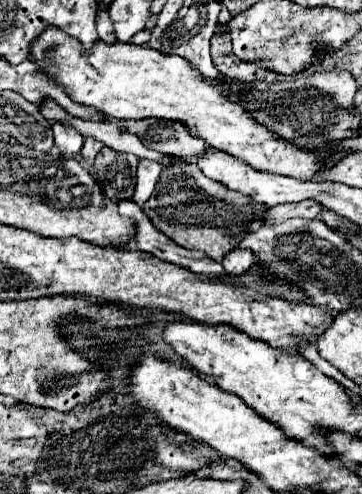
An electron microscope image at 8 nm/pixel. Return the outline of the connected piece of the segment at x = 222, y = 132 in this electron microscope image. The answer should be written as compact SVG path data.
M47 27L41 33L41 37L33 43L31 53L35 57L35 63L41 65L41 69L51 79L61 83L65 87L65 91L71 95L71 99L75 99L77 103L83 103L87 107L93 107L111 119L157 117L157 119L165 119L165 121L179 121L189 129L189 133L203 139L211 149L225 151L225 153L245 161L247 165L251 165L257 171L277 173L277 175L293 177L299 181L311 181L317 173L327 171L335 165L327 157L317 159L315 151L305 151L293 143L287 143L285 139L275 135L271 129L257 123L249 115L249 111L245 111L239 103L229 101L229 97L225 93L221 93L215 85L211 85L189 61L185 61L177 55L163 55L163 53L151 51L149 47L143 47L143 45L131 45L131 43L119 43L119 41L115 45L105 45L103 41L99 41L93 47L91 57L89 57L89 53L83 49L83 45L77 39L69 37L67 33L63 33L57 27Z

